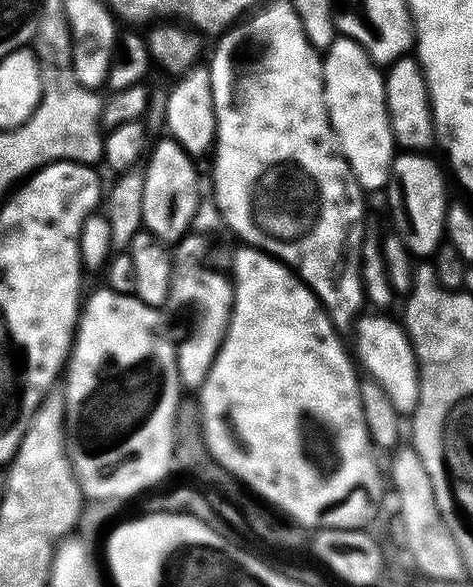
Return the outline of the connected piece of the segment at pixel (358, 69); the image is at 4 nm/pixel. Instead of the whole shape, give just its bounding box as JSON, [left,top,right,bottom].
[322,35,396,191]

